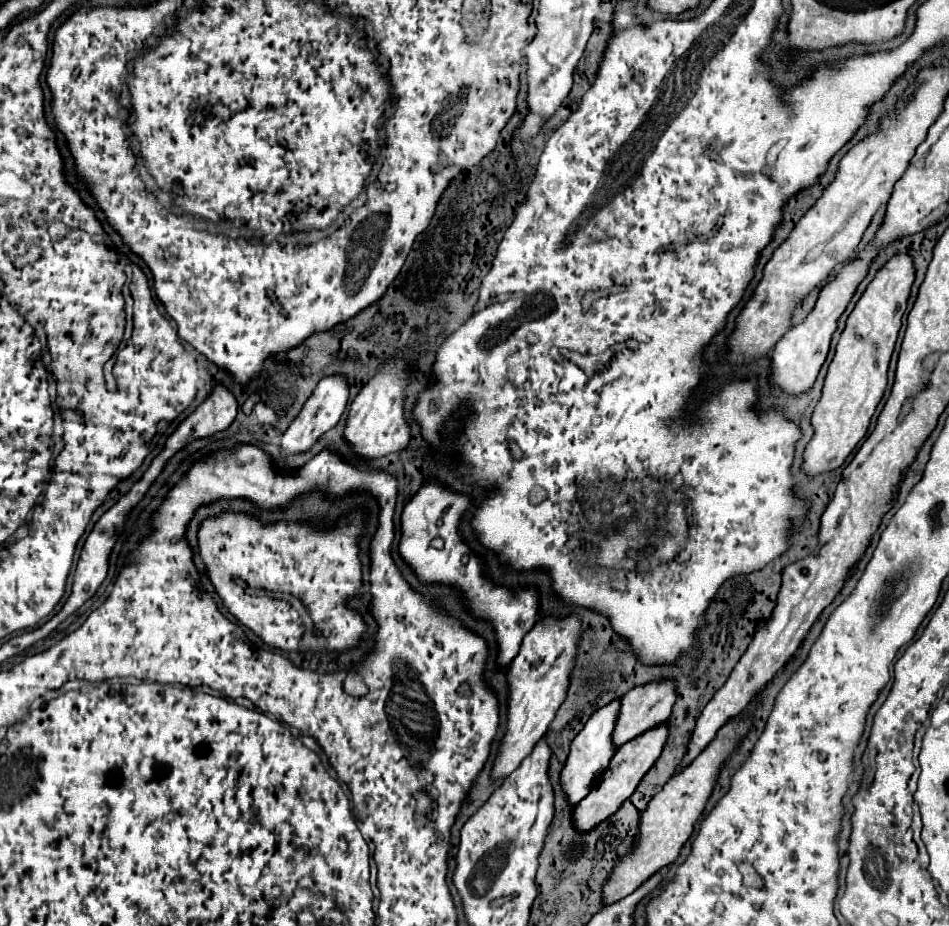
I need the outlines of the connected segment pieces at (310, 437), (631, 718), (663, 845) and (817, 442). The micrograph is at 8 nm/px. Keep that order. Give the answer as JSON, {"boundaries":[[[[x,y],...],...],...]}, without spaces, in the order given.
{"boundaries":[[[[331,375],[331,377],[321,379],[319,385],[317,385],[317,389],[313,391],[313,395],[305,401],[301,413],[295,417],[295,421],[283,433],[281,443],[279,443],[281,457],[309,451],[323,433],[327,433],[329,429],[333,429],[339,423],[339,419],[341,419],[341,415],[345,411],[347,399],[349,399],[349,385],[347,385],[347,381],[345,381],[343,375]]],[[[671,681],[649,683],[631,689],[619,707],[619,719],[615,721],[615,749],[649,729],[659,727],[671,715],[675,703],[675,685]]],[[[745,713],[731,719],[689,767],[677,773],[657,795],[651,797],[651,803],[647,805],[647,809],[643,811],[639,819],[639,841],[633,845],[629,855],[625,855],[623,859],[619,859],[619,863],[615,863],[613,871],[603,883],[603,891],[601,891],[603,905],[611,905],[627,897],[639,885],[643,885],[651,875],[655,875],[657,871],[661,871],[663,867],[671,865],[677,859],[683,843],[693,833],[693,825],[701,817],[701,811],[705,809],[707,799],[711,797],[723,759],[727,759],[731,751],[735,751],[735,745],[739,743],[739,739],[749,731],[747,729],[749,723],[745,723],[743,715]]],[[[909,255],[893,257],[871,281],[863,297],[857,301],[853,313],[847,319],[847,327],[835,349],[835,357],[829,365],[823,397],[813,413],[815,435],[805,449],[803,473],[813,477],[823,471],[831,471],[845,463],[847,455],[865,437],[869,421],[885,393],[889,359],[901,329],[901,317],[907,307],[909,291],[915,281],[913,259]]]]}

